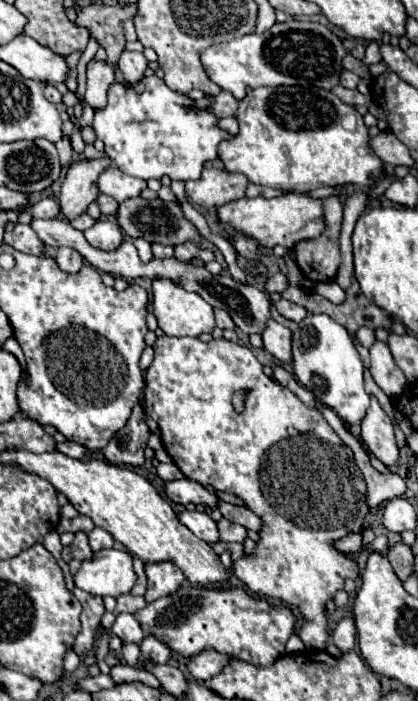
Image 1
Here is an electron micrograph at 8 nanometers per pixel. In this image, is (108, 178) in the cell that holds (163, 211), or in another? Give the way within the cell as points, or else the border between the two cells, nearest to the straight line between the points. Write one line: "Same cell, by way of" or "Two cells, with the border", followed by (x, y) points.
Two cells, with the border (119, 203), (122, 203), (124, 202), (124, 200), (130, 198), (137, 198), (138, 196), (141, 196)

